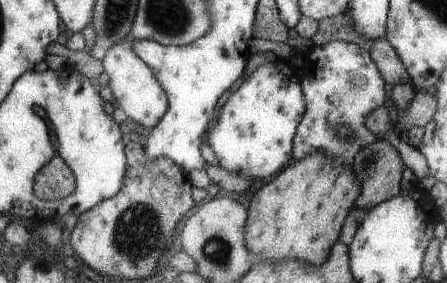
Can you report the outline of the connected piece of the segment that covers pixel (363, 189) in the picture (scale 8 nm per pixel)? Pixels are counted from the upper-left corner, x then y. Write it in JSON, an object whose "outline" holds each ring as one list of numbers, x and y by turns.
{"outline":[[383,138,362,148,351,162,354,175,360,182,360,193,354,202,355,208,370,209,391,197,397,196,401,188,401,174,406,168,399,151]]}

